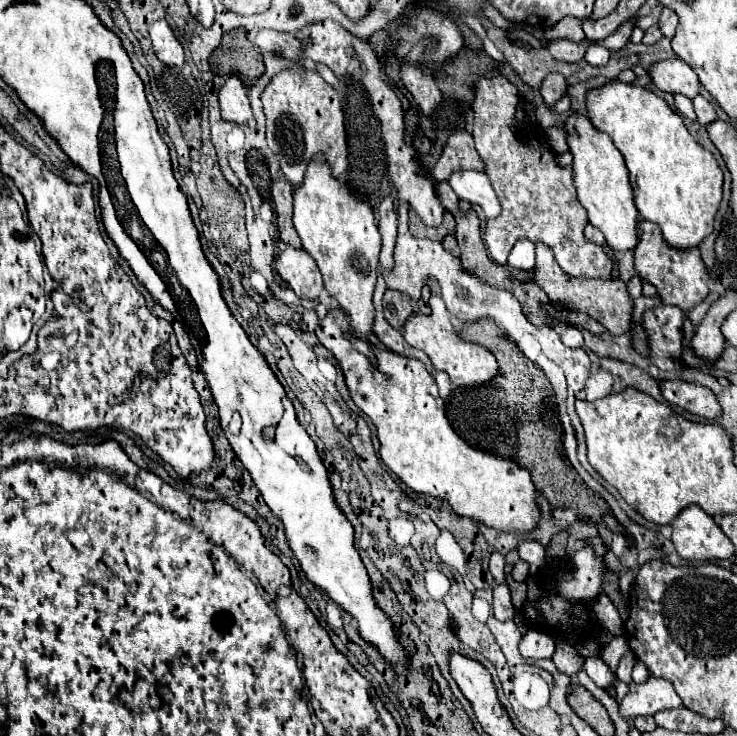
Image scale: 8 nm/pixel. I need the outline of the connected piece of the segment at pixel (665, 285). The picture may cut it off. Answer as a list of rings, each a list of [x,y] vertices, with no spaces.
[[[638,219],[638,245],[634,249],[634,269],[638,271],[642,281],[658,289],[658,295],[664,305],[676,305],[682,311],[690,311],[690,307],[702,303],[710,295],[710,283],[720,281],[720,277],[710,275],[710,269],[704,265],[698,247],[686,251],[668,247],[660,233],[660,227],[644,219]]]

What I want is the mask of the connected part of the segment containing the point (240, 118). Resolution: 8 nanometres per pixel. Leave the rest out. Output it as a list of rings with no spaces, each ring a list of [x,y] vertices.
[[[232,75],[224,83],[218,97],[220,97],[220,113],[226,121],[238,123],[238,125],[248,125],[248,127],[256,125],[252,107],[250,107],[248,95],[246,95],[246,87],[236,75]]]

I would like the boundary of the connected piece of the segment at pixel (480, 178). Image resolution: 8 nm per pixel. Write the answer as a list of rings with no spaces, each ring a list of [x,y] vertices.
[[[454,171],[448,179],[456,195],[472,205],[478,205],[488,219],[496,219],[502,211],[500,201],[490,185],[488,175],[480,171]]]

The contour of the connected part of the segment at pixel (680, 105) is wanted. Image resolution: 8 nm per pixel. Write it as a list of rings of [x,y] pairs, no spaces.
[[[674,95],[674,105],[676,105],[676,109],[678,109],[682,115],[686,115],[688,119],[696,119],[694,109],[692,109],[692,101],[690,101],[688,97],[684,97],[684,95]]]

